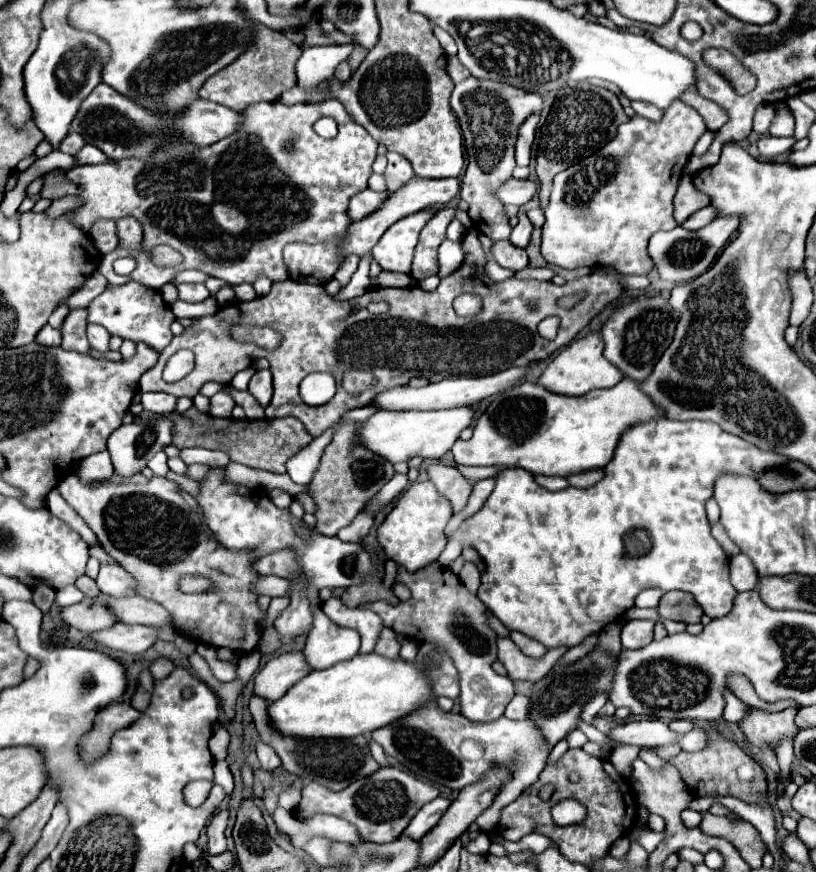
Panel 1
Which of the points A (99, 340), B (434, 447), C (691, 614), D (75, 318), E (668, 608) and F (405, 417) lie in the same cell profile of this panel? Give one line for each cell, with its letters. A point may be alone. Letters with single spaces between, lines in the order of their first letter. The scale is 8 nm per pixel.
A
B F
C E
D

